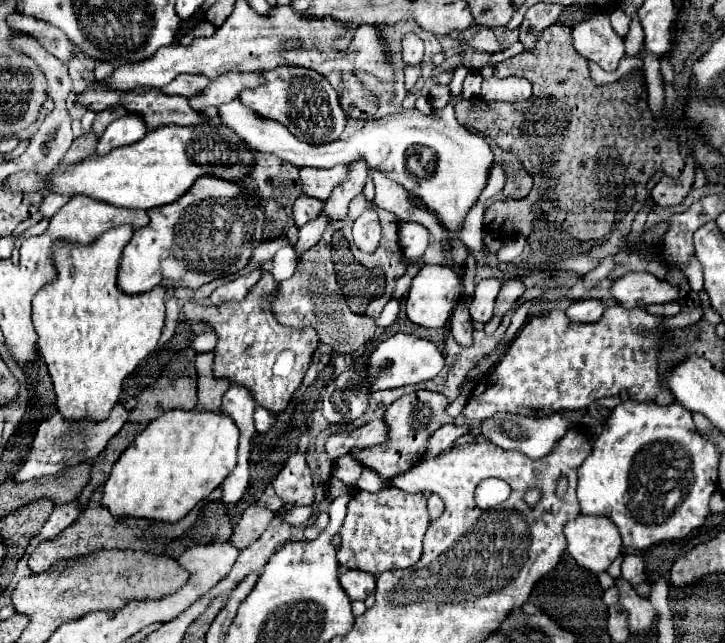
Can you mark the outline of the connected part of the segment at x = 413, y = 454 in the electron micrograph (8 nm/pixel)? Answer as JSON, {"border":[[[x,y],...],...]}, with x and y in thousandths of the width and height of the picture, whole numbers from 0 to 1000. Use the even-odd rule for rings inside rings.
{"border":[[[577,608],[577,611],[566,611],[566,614],[552,617],[530,642],[530,652],[535,652],[535,664],[538,664],[535,689],[530,695],[510,695],[510,698],[486,701],[486,711],[494,720],[499,720],[502,726],[521,736],[532,757],[541,757],[543,742],[560,736],[566,726],[571,726],[582,714],[582,708],[588,705],[588,695],[590,695],[593,677],[601,667],[607,667],[610,661],[626,658],[626,652],[615,642],[618,630],[621,630],[621,624],[612,614],[599,611],[599,608]]]}

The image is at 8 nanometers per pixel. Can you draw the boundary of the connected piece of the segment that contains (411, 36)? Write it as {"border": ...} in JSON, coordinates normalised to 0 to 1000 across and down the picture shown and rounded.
{"border":[[[563,51],[554,64],[554,73],[557,73],[557,82],[554,82],[557,101],[577,101],[582,95],[585,67],[574,51]]]}

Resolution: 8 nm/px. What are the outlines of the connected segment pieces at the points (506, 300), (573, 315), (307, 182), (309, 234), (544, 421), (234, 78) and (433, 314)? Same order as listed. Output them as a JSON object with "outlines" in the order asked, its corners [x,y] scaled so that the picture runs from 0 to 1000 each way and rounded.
{"outlines":[[[[703,434],[703,437],[698,437],[698,440],[695,440],[695,446],[692,446],[692,453],[690,453],[687,465],[684,465],[681,493],[679,493],[679,499],[676,499],[676,502],[670,502],[670,505],[668,505],[668,518],[679,521],[679,518],[687,512],[687,505],[690,505],[692,493],[695,493],[695,490],[698,490],[698,484],[706,477],[706,471],[709,471],[709,468],[714,468],[714,465],[720,462],[720,456],[723,456],[723,440],[720,440],[717,434]]],[[[806,465],[794,468],[781,481],[783,496],[792,496],[794,502],[819,502],[830,493],[833,471],[828,465]]],[[[461,260],[461,263],[422,263],[414,266],[414,281],[419,291],[419,300],[425,306],[436,306],[441,313],[452,313],[455,300],[463,288],[474,285],[480,278],[480,260]]],[[[441,331],[441,341],[433,341],[430,347],[422,347],[419,353],[414,353],[414,362],[411,362],[411,375],[406,378],[406,387],[408,387],[408,397],[417,400],[419,390],[425,390],[428,384],[433,384],[444,362],[450,356],[450,334]]],[[[690,642],[690,645],[681,645],[679,652],[670,652],[665,658],[665,677],[692,698],[712,698],[734,714],[748,714],[756,705],[761,705],[767,689],[792,664],[794,664],[794,658],[778,652],[770,642],[759,645],[759,649],[723,649],[723,645]]],[[[320,107],[298,123],[292,123],[290,132],[281,142],[265,148],[259,154],[259,160],[268,173],[284,176],[287,166],[303,166],[309,160],[317,160],[317,157],[328,154],[337,138],[350,138],[350,135],[359,135],[361,129],[364,129],[361,110],[334,114],[328,107]]],[[[585,412],[568,437],[560,490],[574,505],[607,512],[621,496],[632,465],[634,449],[612,449],[612,415]]]]}

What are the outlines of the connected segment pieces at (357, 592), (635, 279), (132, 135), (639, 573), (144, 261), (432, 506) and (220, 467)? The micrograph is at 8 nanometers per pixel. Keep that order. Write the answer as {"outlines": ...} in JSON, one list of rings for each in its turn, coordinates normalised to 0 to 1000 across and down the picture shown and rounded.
{"outlines":[[[[483,885],[474,894],[469,894],[469,907],[486,935],[488,932],[502,935],[519,916],[519,897],[508,894],[505,888],[486,888]]],[[[863,425],[844,440],[844,459],[858,477],[891,477],[935,465],[935,446],[899,425]]],[[[171,179],[171,182],[160,185],[154,194],[149,194],[149,201],[143,204],[143,210],[138,213],[138,219],[132,226],[132,241],[146,241],[149,235],[154,235],[160,229],[188,222],[199,210],[201,210],[201,194],[199,194],[196,182]]],[[[866,860],[861,863],[861,876],[858,876],[858,897],[872,907],[872,913],[877,913],[880,907],[886,907],[891,900],[888,894],[888,869],[883,863]]],[[[276,275],[259,300],[254,300],[243,316],[229,322],[212,322],[204,328],[207,347],[193,359],[185,359],[182,372],[168,390],[166,415],[163,415],[163,449],[174,459],[193,459],[218,443],[223,446],[259,446],[273,449],[295,434],[314,431],[331,425],[348,390],[350,381],[361,375],[361,359],[367,350],[367,334],[353,309],[353,303],[337,285],[314,285],[309,278]]],[[[593,770],[590,773],[590,795],[593,795],[593,807],[604,807],[612,795],[612,779],[604,770]]],[[[229,639],[212,652],[157,720],[141,785],[157,804],[243,813],[284,776],[326,726],[328,664],[309,642]]]]}

